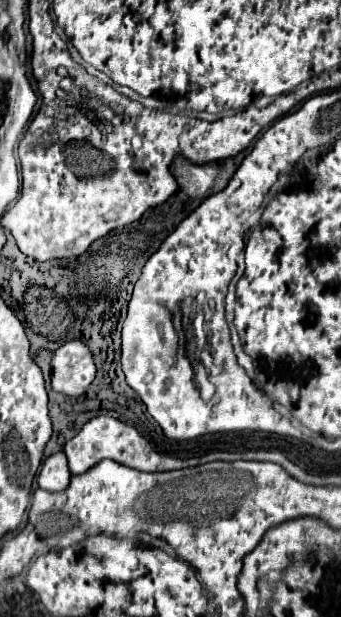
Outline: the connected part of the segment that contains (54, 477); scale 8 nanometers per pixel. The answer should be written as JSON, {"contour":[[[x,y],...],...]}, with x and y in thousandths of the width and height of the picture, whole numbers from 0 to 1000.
{"contour":[[[170,733],[147,742],[135,742],[135,749],[123,752],[117,771],[111,771],[111,788],[123,794],[147,794],[147,797],[182,797],[194,794],[194,788],[205,784],[205,762],[199,762],[199,749],[188,733]]]}

